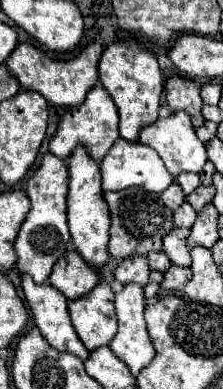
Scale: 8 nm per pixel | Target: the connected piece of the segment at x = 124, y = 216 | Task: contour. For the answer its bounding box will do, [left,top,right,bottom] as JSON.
[104,188,174,260]

